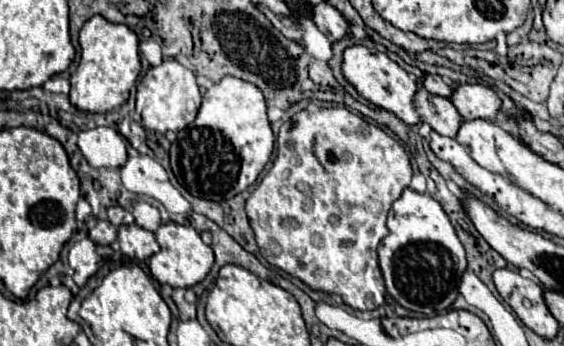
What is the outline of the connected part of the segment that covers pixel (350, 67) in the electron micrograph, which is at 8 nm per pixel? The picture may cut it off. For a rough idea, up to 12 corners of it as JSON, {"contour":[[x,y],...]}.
{"contour":[[343,50],[341,70],[365,100],[409,126],[417,82],[379,50]]}

